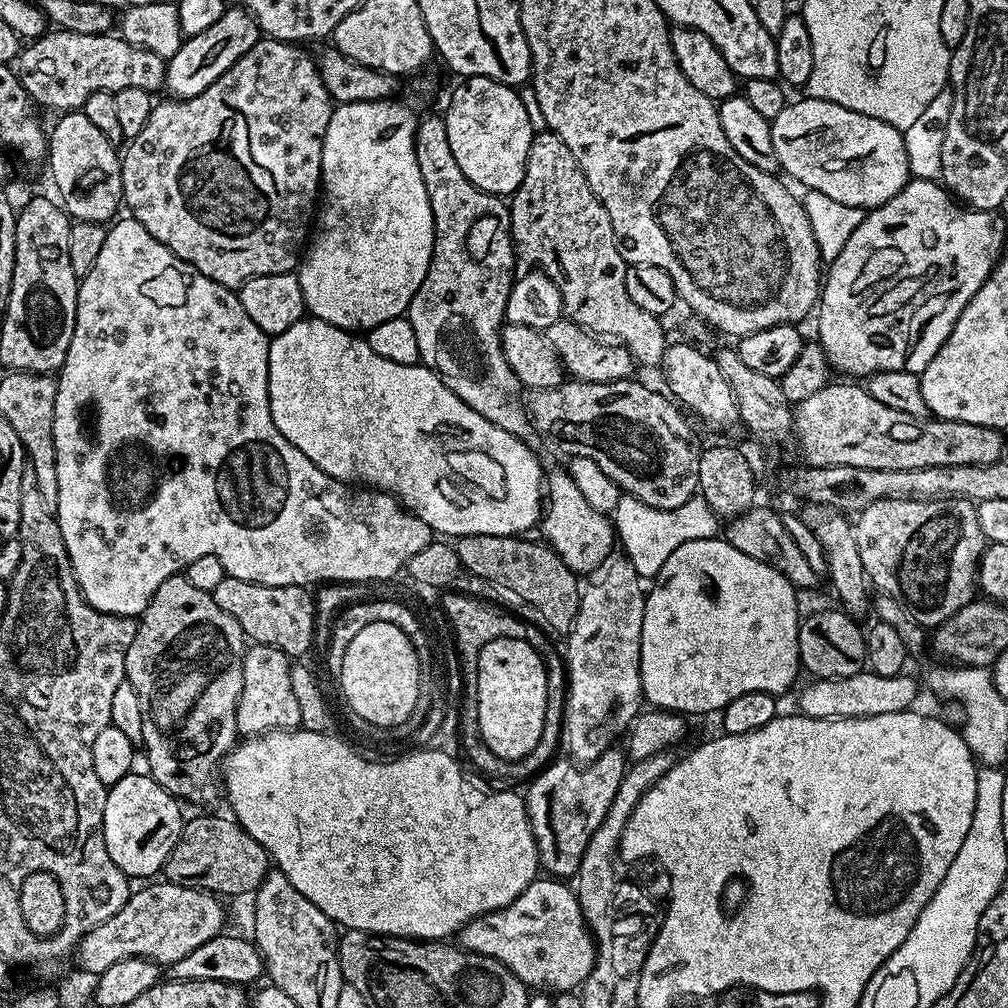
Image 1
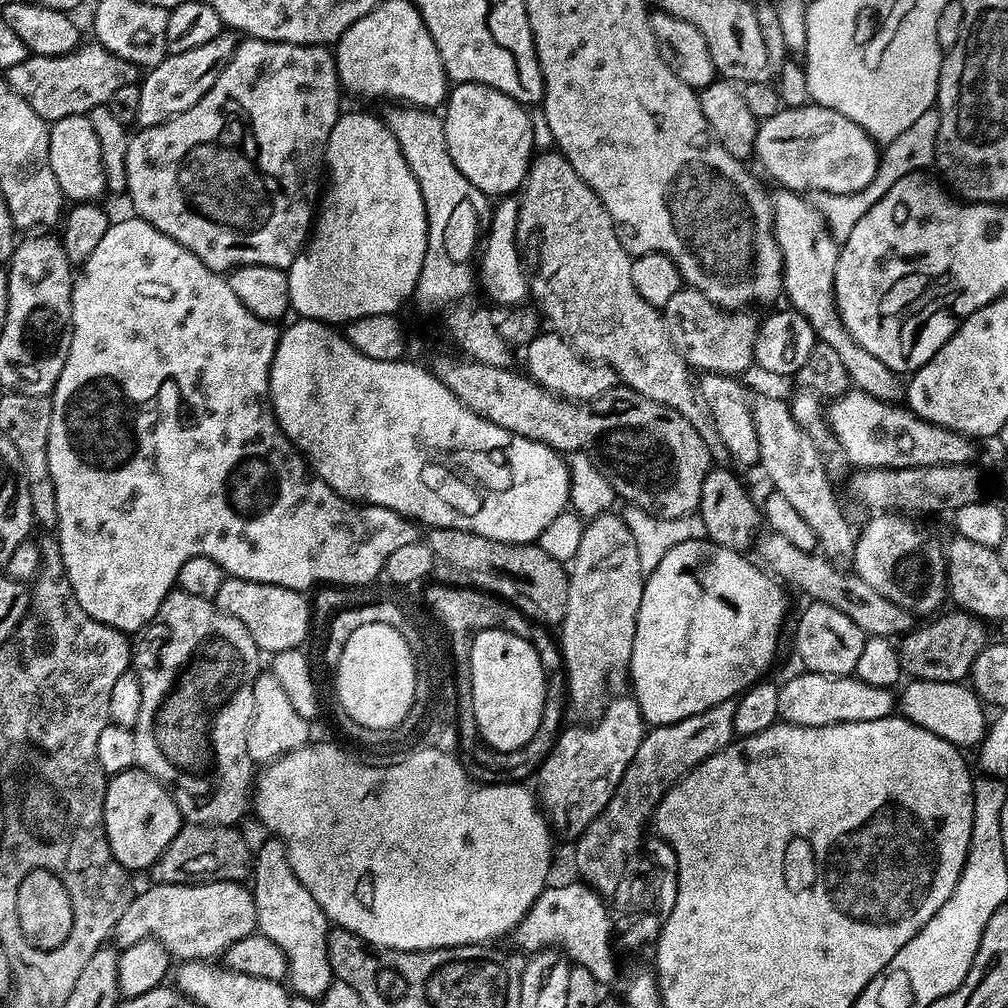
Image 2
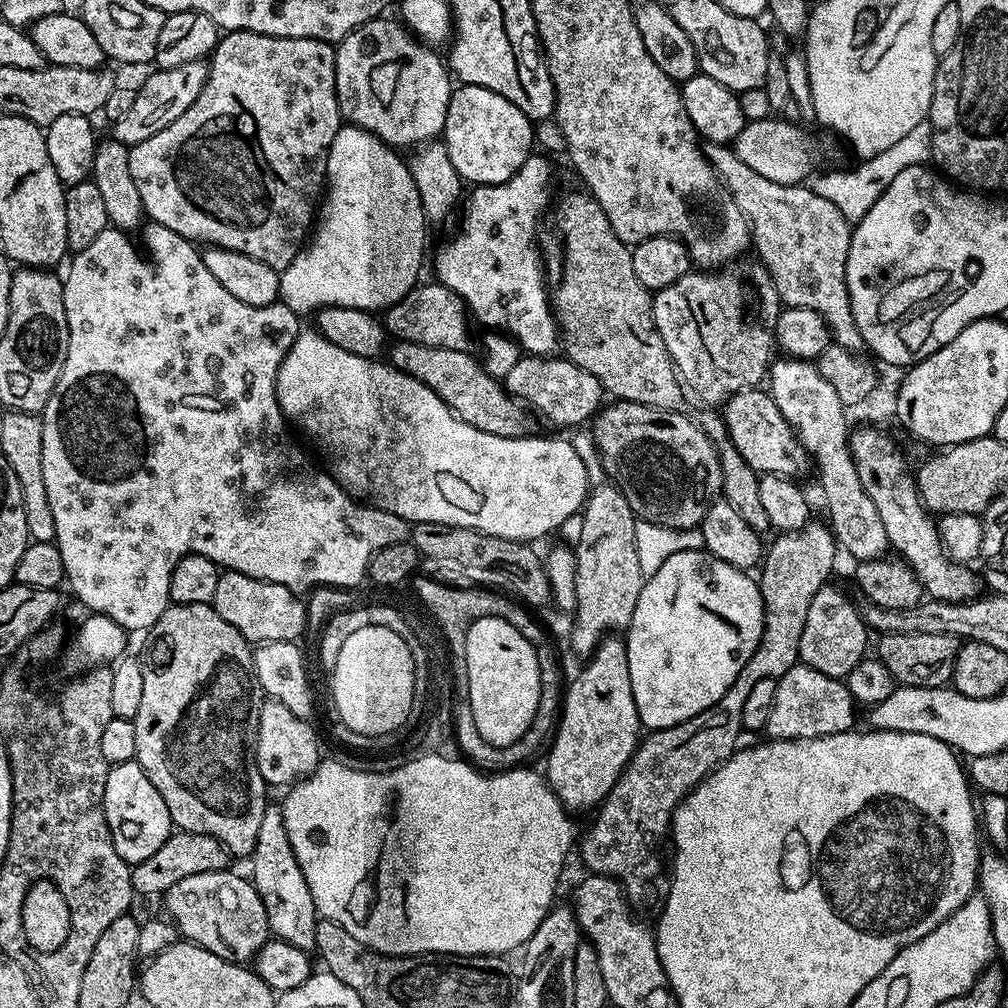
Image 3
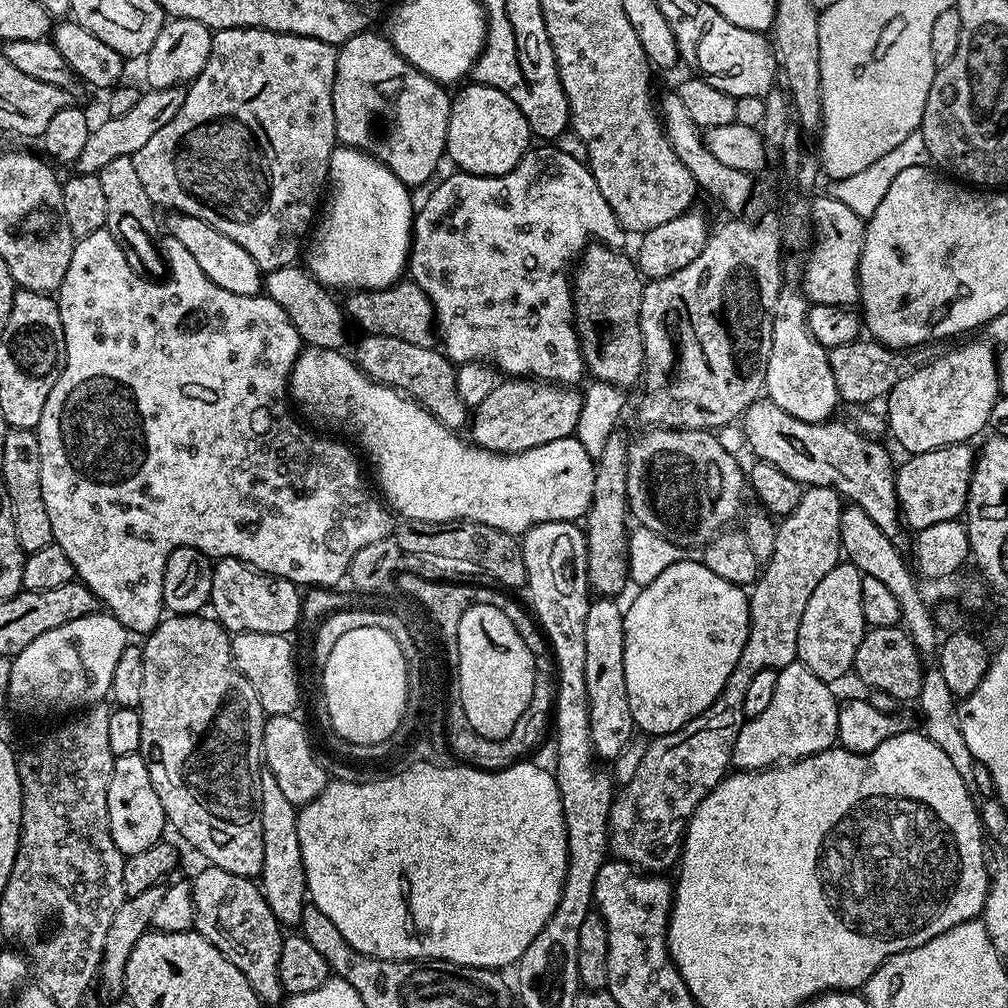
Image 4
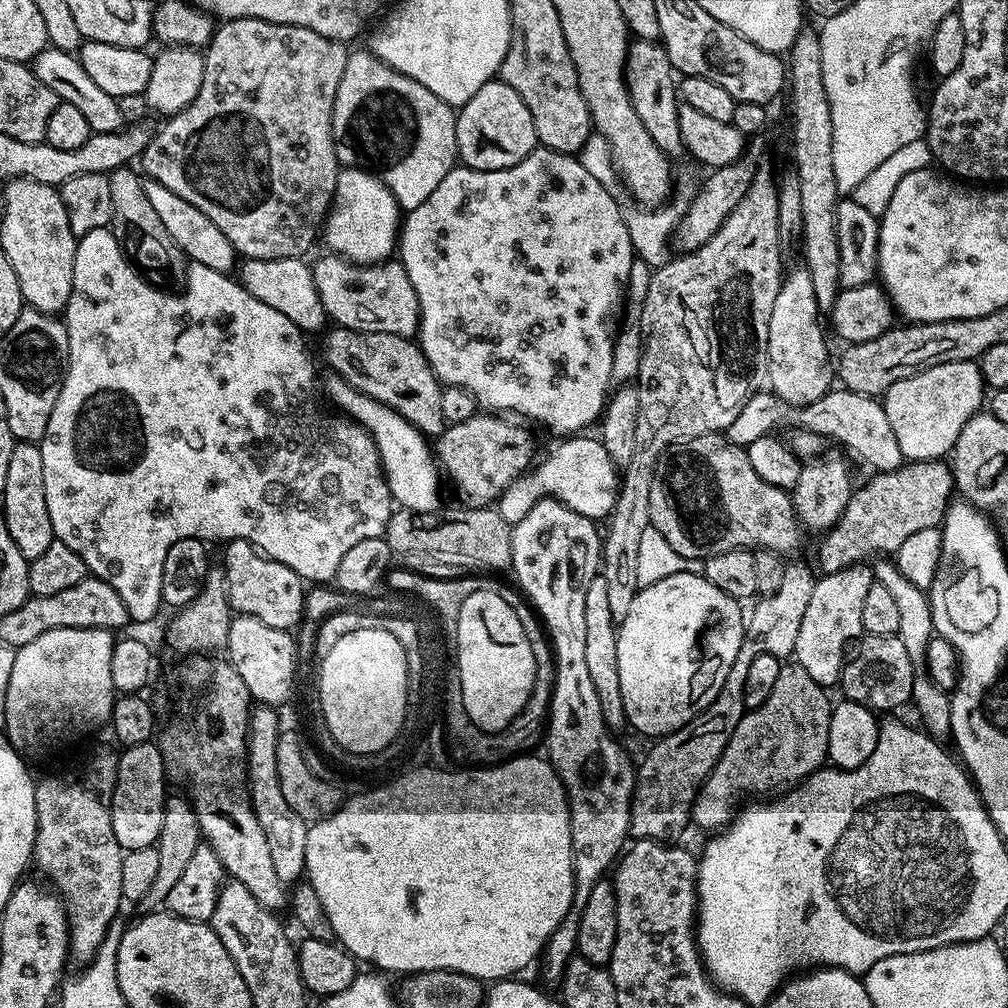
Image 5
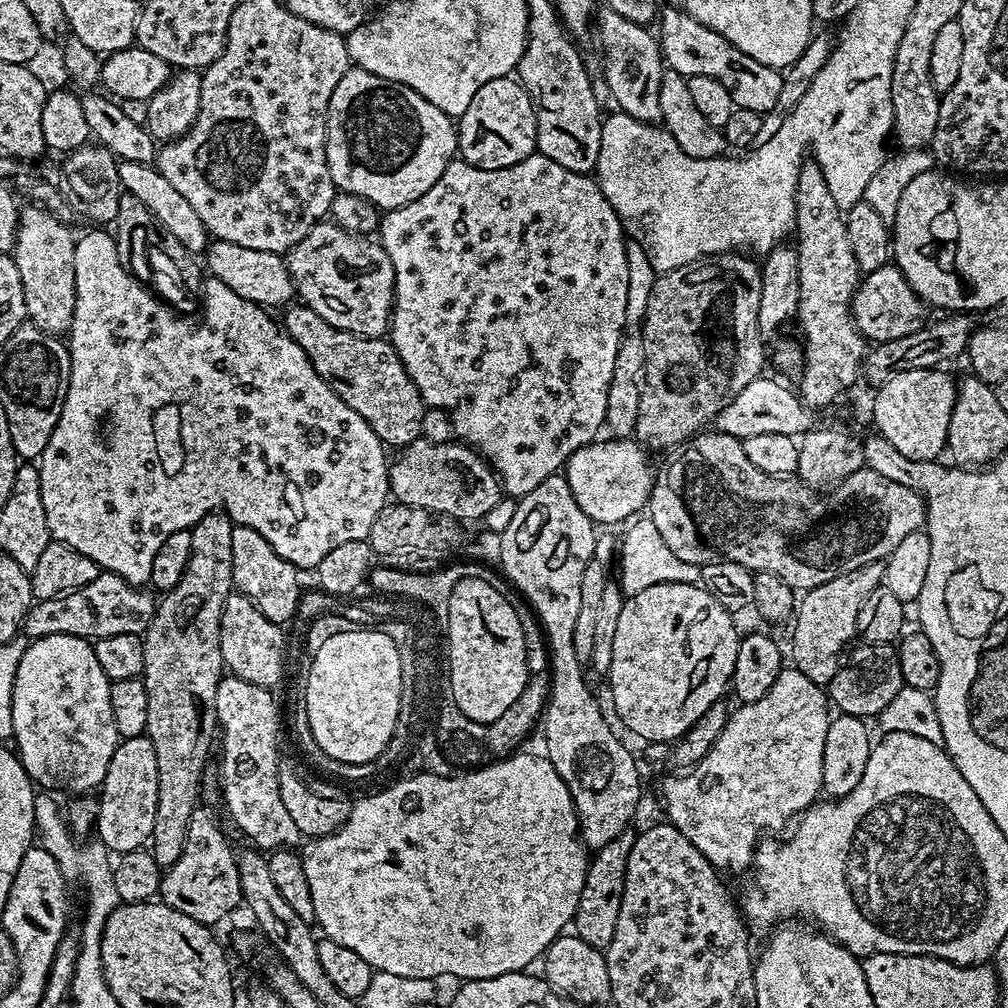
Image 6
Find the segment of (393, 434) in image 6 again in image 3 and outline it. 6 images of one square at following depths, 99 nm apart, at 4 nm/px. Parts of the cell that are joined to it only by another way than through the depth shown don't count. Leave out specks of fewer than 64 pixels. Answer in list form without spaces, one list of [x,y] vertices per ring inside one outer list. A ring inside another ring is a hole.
[[[396,340],[391,345],[390,356],[391,352],[390,363],[393,368],[430,386],[430,390],[434,390],[434,394],[438,394],[438,398],[442,398],[449,410],[462,418],[462,422],[470,422],[470,426],[486,430],[486,434],[498,434],[502,438],[530,436],[537,431],[537,417],[508,393],[501,381],[486,374],[483,363],[477,357],[475,360],[471,351],[446,350],[438,346],[422,346],[409,340]]]

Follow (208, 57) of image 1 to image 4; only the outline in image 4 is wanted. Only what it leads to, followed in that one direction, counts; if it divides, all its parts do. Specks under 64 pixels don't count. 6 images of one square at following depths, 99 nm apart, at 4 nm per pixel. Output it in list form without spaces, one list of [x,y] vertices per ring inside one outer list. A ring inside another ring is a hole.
[[[183,87],[154,88],[140,96],[133,110],[121,116],[104,118],[97,128],[95,125],[89,131],[86,146],[82,146],[82,154],[74,162],[75,171],[80,174],[98,174],[116,158],[132,157],[135,152],[142,150],[146,142],[150,142],[150,138],[154,138],[154,134],[158,134],[158,130],[162,130],[162,126],[166,126],[174,114],[178,114],[178,110],[182,110],[184,93]]]

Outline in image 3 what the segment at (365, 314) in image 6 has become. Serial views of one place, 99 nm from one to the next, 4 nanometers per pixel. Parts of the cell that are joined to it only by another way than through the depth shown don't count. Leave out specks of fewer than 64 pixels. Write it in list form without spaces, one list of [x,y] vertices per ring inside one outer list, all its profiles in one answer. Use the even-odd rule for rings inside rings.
[[[417,283],[416,287],[410,289],[397,304],[390,305],[383,313],[382,319],[385,328],[388,329],[389,337],[418,342],[422,346],[469,351],[473,347],[474,336],[472,340],[471,334],[468,333],[470,313],[464,306],[464,300],[458,294],[454,294],[454,290],[450,290],[445,284],[424,283]]]

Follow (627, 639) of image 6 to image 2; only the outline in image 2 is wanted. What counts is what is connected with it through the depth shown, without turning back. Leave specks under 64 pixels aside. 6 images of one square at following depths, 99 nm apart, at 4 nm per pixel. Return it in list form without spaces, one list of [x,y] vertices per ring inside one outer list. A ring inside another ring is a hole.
[[[691,540],[682,542],[682,546],[674,546],[674,550],[668,551],[666,558],[658,562],[653,572],[647,573],[642,594],[642,606],[638,610],[638,626],[634,630],[634,650],[628,663],[632,672],[631,691],[636,697],[640,713],[649,725],[673,724],[682,722],[682,718],[690,718],[694,714],[702,714],[710,710],[710,706],[718,706],[718,702],[739,697],[746,688],[761,679],[760,676],[772,664],[776,656],[776,647],[780,644],[780,627],[784,624],[784,592],[779,588],[781,585],[759,563],[747,560],[744,552],[735,552],[729,548],[723,548],[713,544],[711,540]]]

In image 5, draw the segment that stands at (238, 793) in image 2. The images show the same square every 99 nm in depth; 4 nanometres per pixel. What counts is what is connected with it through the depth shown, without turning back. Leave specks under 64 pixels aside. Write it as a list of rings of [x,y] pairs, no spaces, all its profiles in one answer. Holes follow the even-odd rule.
[[[242,799],[237,803],[238,810],[233,817],[214,817],[210,812],[203,812],[204,819],[200,821],[200,835],[206,844],[212,848],[220,859],[221,866],[231,879],[242,882],[264,908],[280,910],[290,900],[286,885],[280,881],[274,871],[274,862],[270,859],[270,846],[266,846],[266,834],[254,814],[251,803]]]

